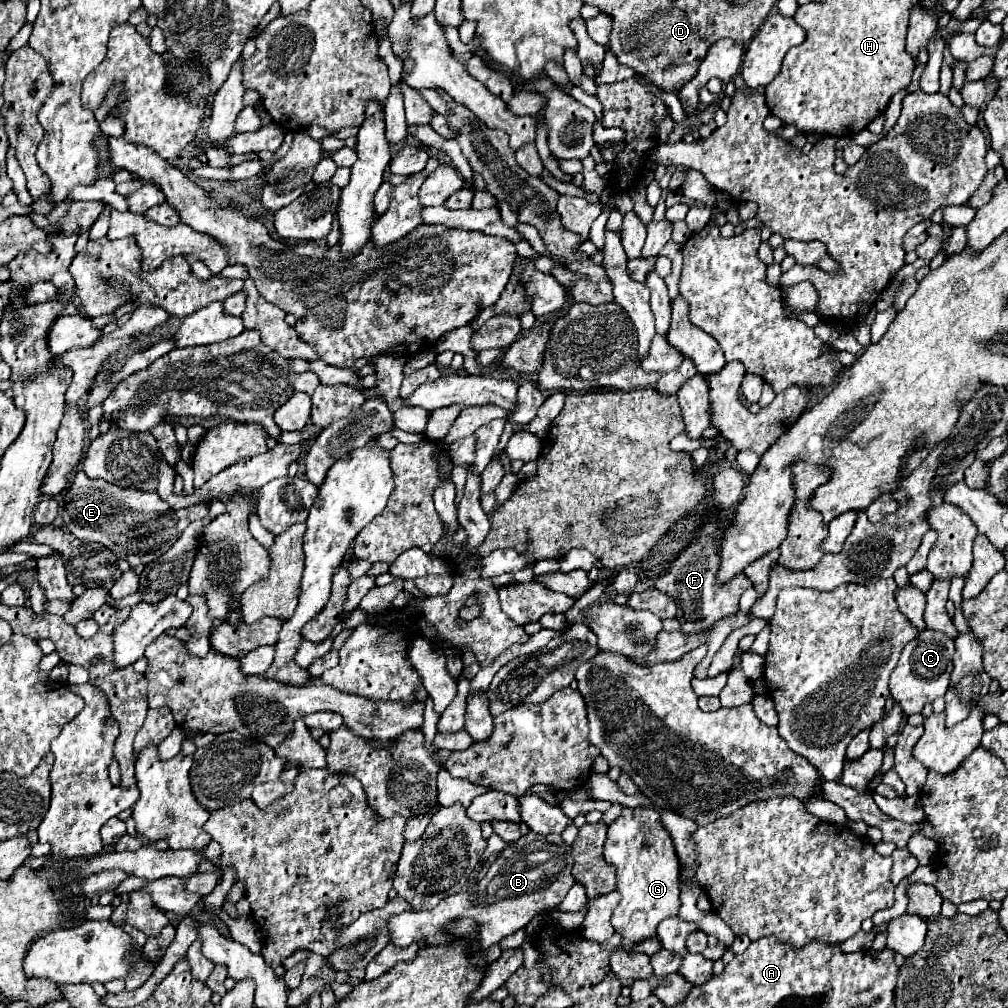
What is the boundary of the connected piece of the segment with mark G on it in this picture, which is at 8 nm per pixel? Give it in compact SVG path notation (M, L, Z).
M624 807L622 815L608 827L608 839L604 843L604 859L616 869L618 893L622 895L620 905L614 909L612 925L622 933L622 947L632 951L632 945L658 937L654 929L658 921L676 917L680 909L678 897L678 875L680 863L674 853L670 833L660 821L660 811L654 807Z

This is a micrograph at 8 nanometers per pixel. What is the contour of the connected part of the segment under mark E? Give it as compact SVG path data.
M78 469L70 489L66 491L66 503L60 511L60 521L82 541L102 543L114 555L124 557L130 567L146 565L158 559L174 541L182 535L188 523L208 515L204 503L174 511L166 505L156 491L124 489L102 479L90 479L82 469Z

